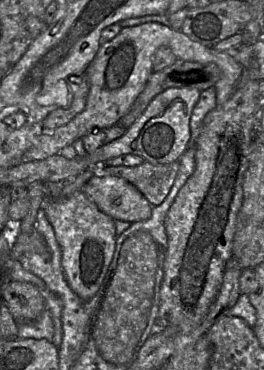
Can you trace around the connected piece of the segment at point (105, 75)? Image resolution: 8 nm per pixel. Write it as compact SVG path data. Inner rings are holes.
M157 22L124 27L116 37L100 45L86 70L89 93L85 109L68 124L52 132L42 132L16 162L28 163L47 159L72 145L75 140L82 139L92 130L106 130L117 125L144 90L149 76L153 73L154 54L161 46L171 48L178 59L218 66L220 78L215 85L217 106L223 105L231 98L243 76L243 66L235 60L233 52L217 51L213 47L205 46L181 30Z

